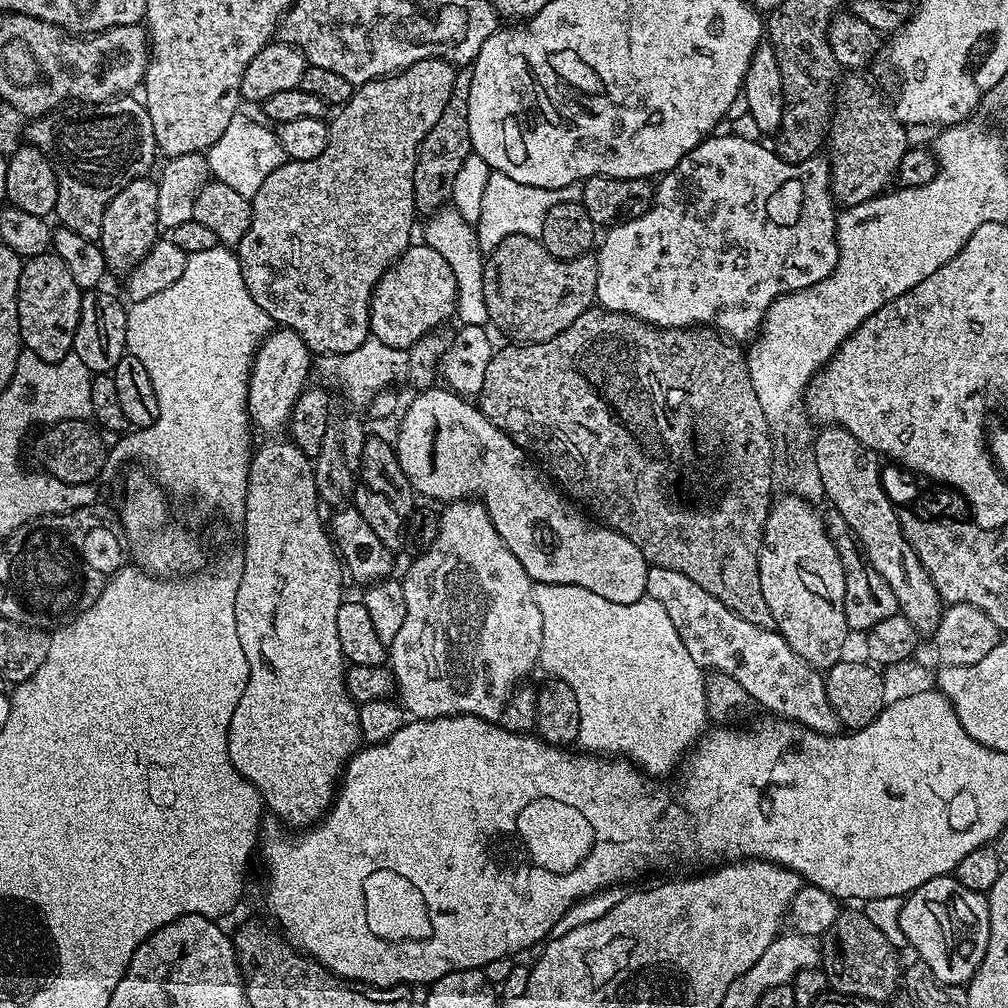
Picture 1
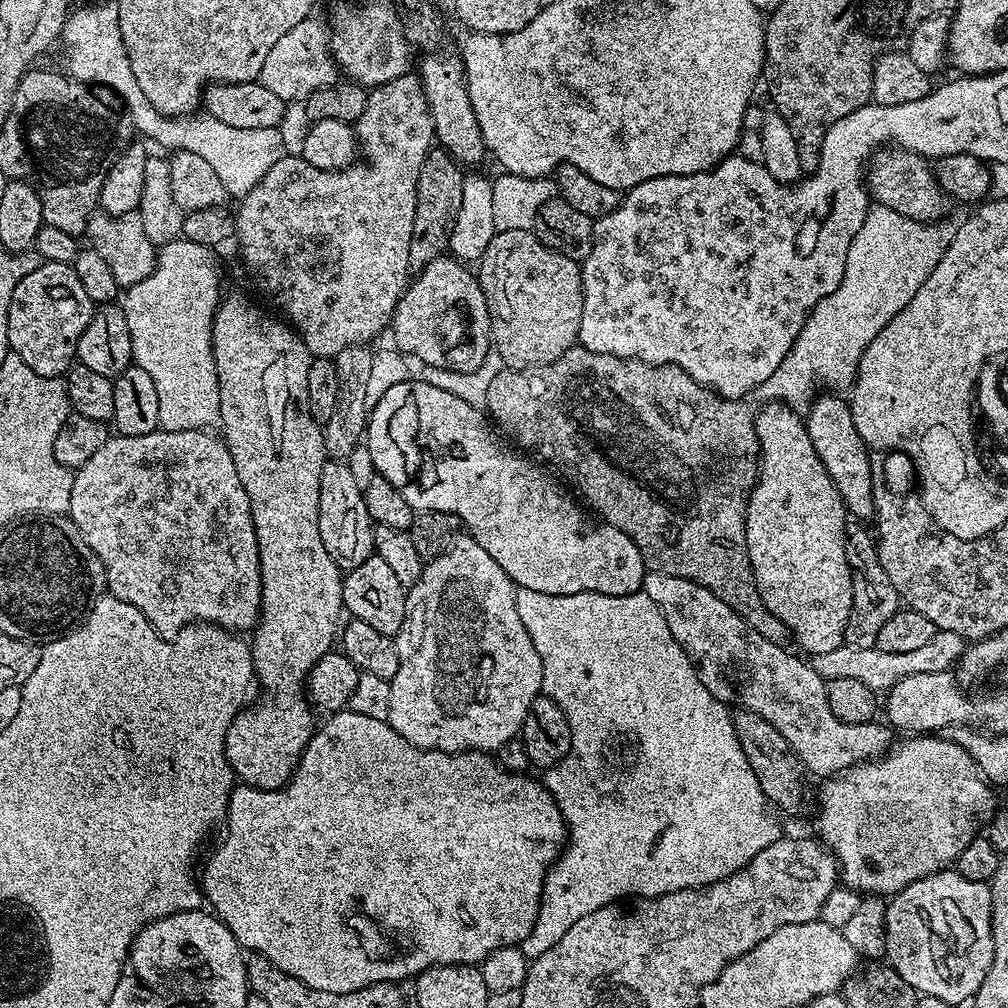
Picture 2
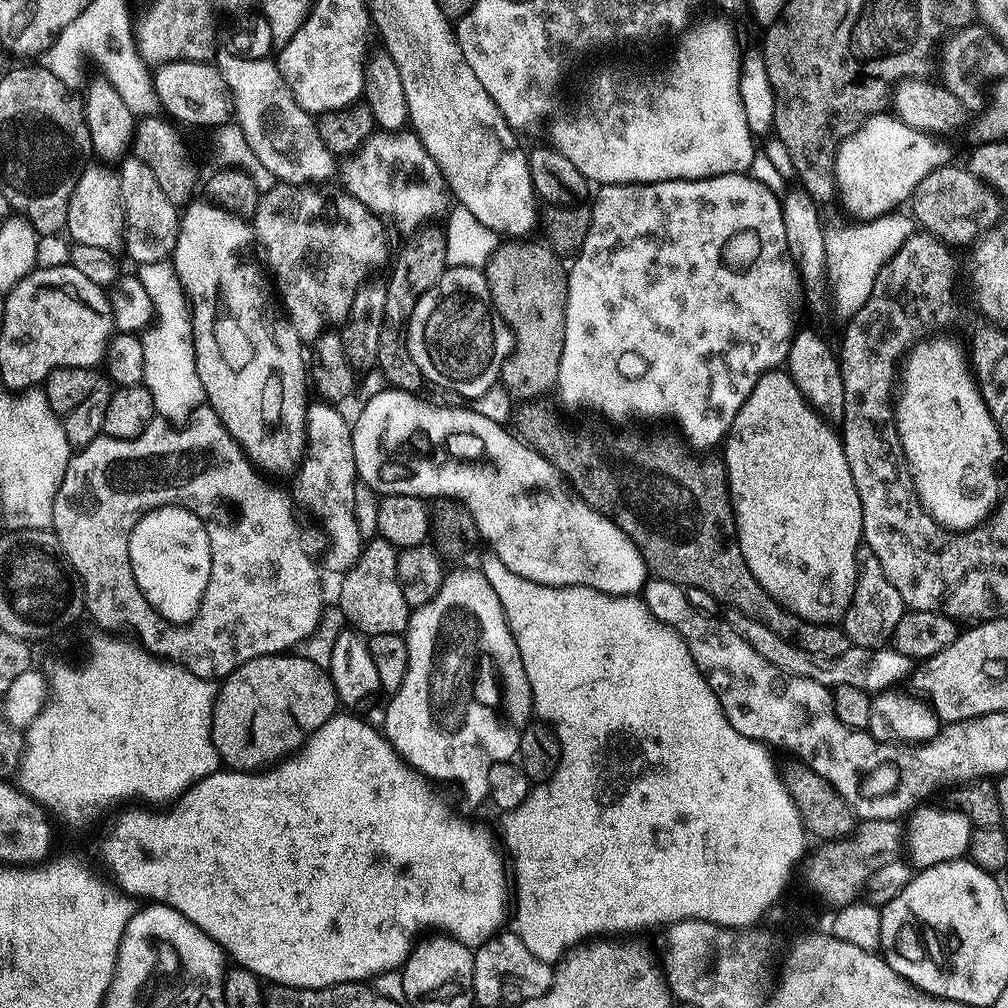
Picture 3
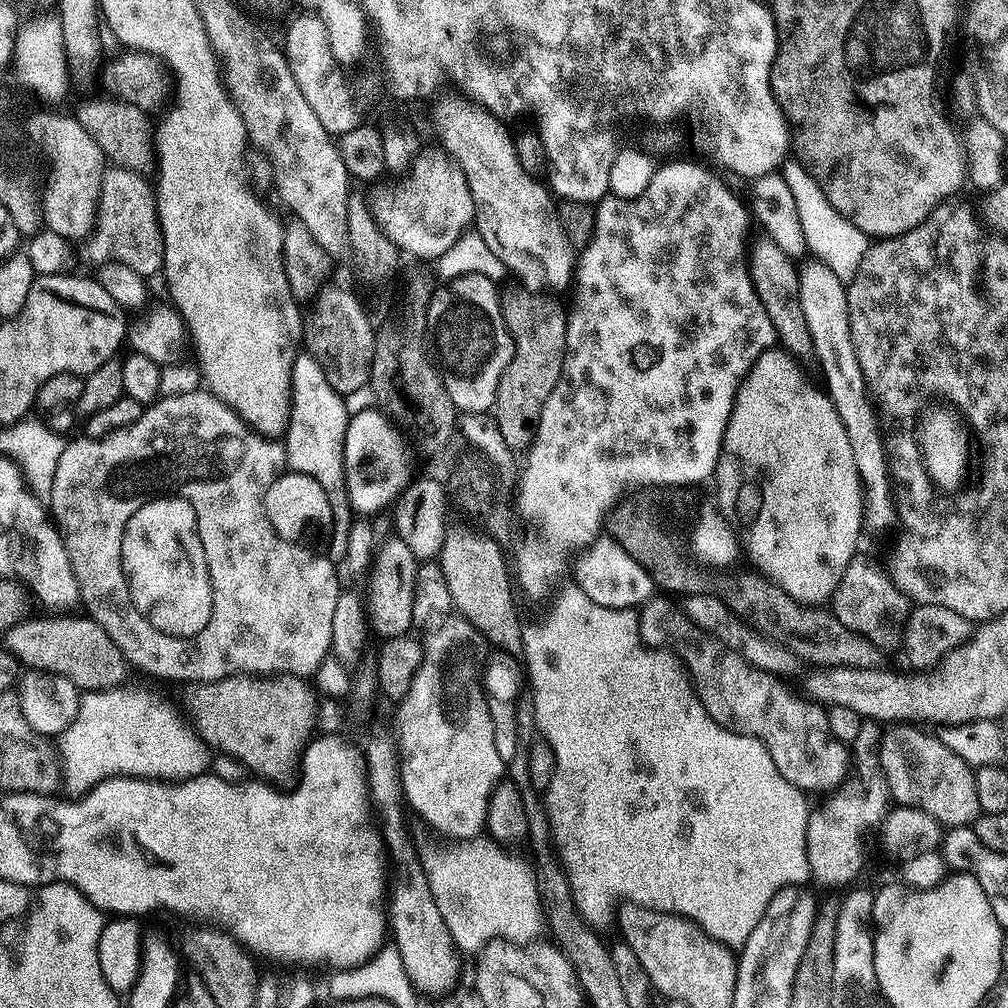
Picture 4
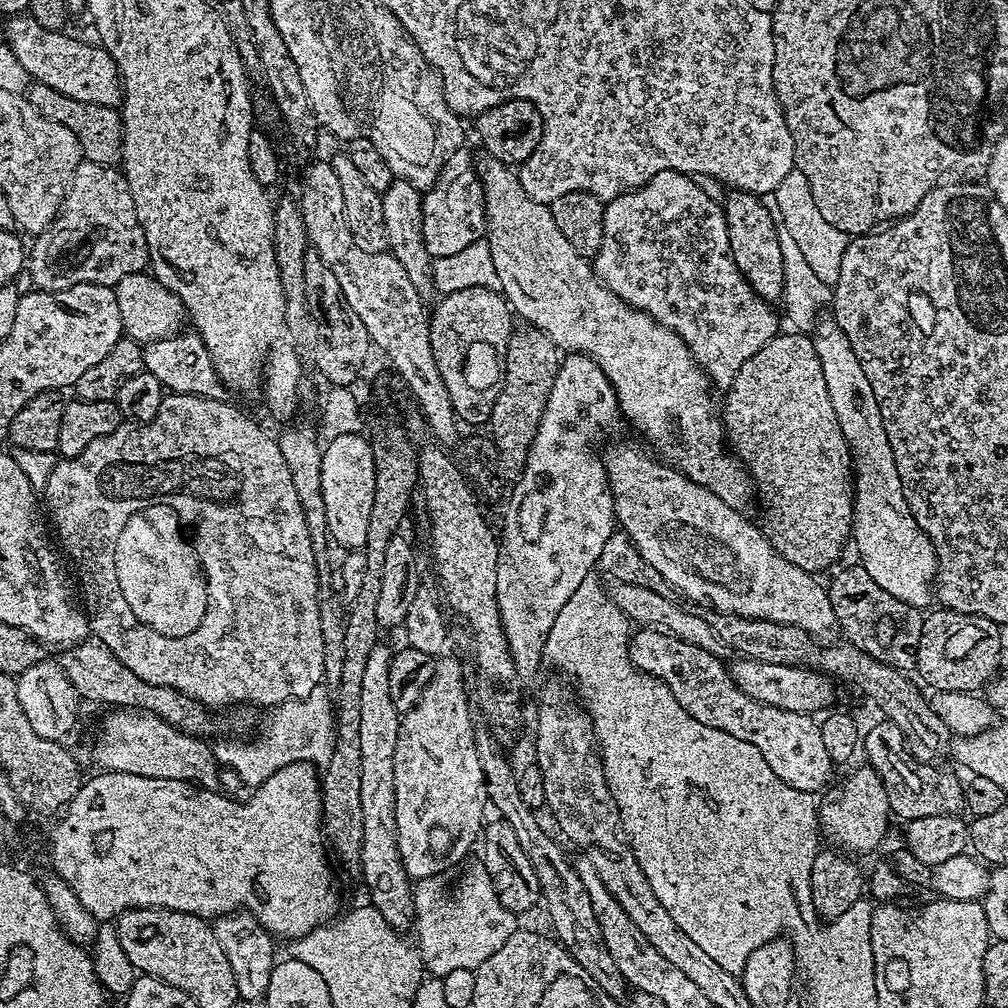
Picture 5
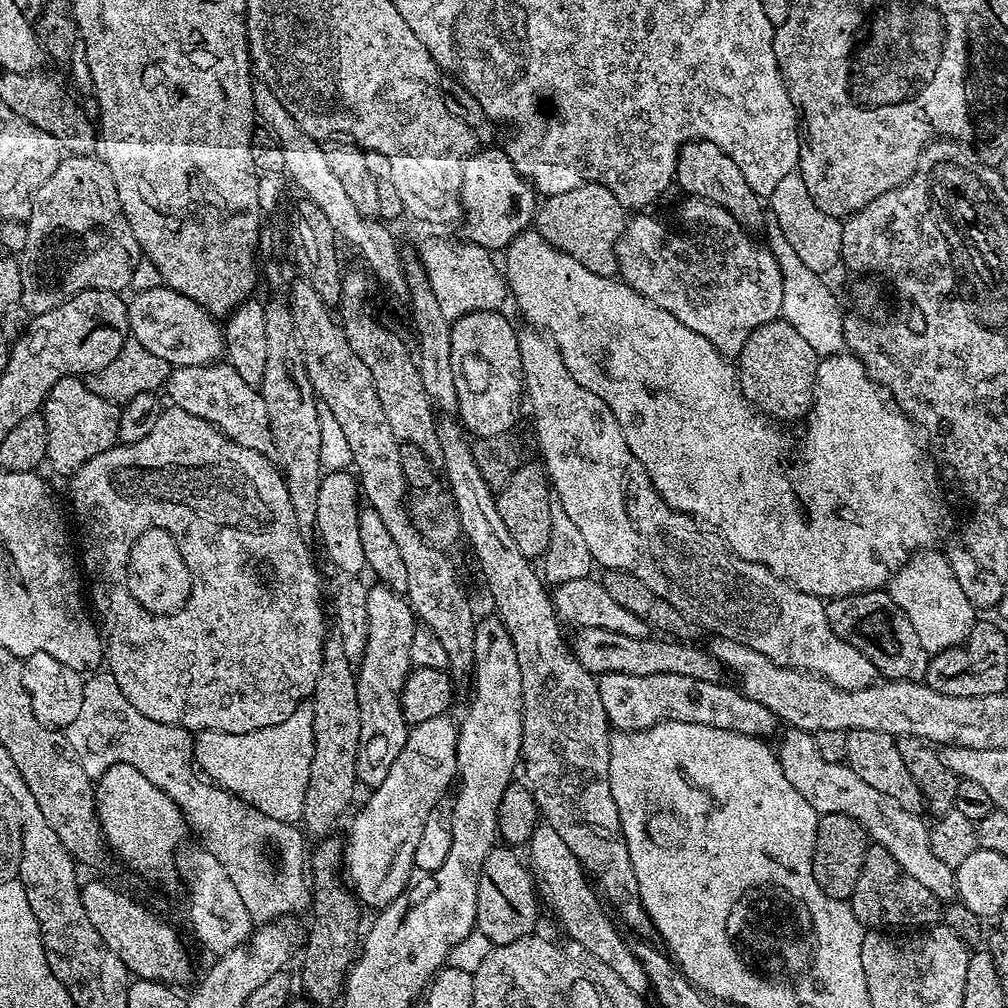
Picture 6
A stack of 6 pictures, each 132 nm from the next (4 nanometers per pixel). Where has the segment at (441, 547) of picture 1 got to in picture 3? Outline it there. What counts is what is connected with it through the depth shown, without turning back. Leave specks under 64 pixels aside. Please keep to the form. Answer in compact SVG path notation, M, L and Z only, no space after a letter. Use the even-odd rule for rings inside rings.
M479 567L456 568L453 572L451 569L445 575L438 594L434 594L434 598L430 602L426 602L422 607L411 609L408 618L406 639L408 642L408 669L406 670L406 678L402 682L400 689L391 693L389 700L392 701L389 702L388 709L384 712L382 731L410 767L417 768L419 772L434 782L439 782L439 780L457 780L470 795L483 797L488 791L490 766L511 761L519 753L521 729L523 729L525 724L529 723L530 717L533 715L533 710L532 687L526 676L526 666L522 666L522 654L518 654L516 639L506 622L506 614L504 613L502 602L498 602L498 594L494 594L493 587L490 586L490 582L486 582L486 578L480 572ZM476 668L493 668L496 671L496 676L500 679L501 686L504 687L504 712L508 715L508 720L513 725L503 724L500 721L499 714L476 693Z

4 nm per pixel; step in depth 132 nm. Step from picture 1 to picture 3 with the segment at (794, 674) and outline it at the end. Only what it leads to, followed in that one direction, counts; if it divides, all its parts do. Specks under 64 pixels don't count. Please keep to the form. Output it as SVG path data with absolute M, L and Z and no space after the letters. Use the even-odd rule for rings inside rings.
M655 578L649 579L642 589L643 602L654 614L654 618L668 624L686 642L698 670L706 678L710 690L714 690L730 726L734 726L738 734L769 746L777 744L778 747L793 752L796 755L793 757L799 763L815 770L822 778L826 778L826 782L830 782L830 786L834 786L834 790L838 790L838 794L842 794L844 801L852 807L853 813L861 821L888 820L888 812L892 812L892 808L904 808L904 804L908 804L908 792L904 792L904 800L872 800L872 796L892 792L902 784L904 772L908 774L913 771L911 751L900 752L899 743L875 740L867 730L843 724L834 714L832 694L825 684L779 672L762 654L758 654L758 650L754 650L754 646L735 626L729 621L727 624L716 616L699 612L688 601L687 595L689 593L681 585Z

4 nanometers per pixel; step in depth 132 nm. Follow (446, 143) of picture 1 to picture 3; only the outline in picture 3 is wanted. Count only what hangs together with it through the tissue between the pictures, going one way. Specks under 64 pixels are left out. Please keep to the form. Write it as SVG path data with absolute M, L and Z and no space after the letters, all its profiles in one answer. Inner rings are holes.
M421 226L407 237L404 249L395 253L390 268L393 272L385 283L386 314L383 316L382 334L379 336L379 350L377 367L384 373L387 381L395 388L404 391L419 391L424 379L416 364L409 356L407 348L407 333L404 329L408 325L410 314L422 296L441 277L448 267L446 258L446 234L443 227L428 228Z

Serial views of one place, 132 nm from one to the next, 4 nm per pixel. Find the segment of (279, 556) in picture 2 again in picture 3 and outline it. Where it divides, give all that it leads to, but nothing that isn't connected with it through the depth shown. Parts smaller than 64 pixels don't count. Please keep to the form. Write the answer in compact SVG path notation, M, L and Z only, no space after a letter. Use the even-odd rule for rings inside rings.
M189 203L183 209L178 242L170 263L176 267L192 309L194 358L207 407L218 414L222 426L226 426L234 442L238 442L245 456L261 473L269 477L288 476L291 472L293 475L304 463L308 447L310 372L306 360L304 364L305 345L278 303L265 269L258 263L251 223L231 216L216 204L196 203Z

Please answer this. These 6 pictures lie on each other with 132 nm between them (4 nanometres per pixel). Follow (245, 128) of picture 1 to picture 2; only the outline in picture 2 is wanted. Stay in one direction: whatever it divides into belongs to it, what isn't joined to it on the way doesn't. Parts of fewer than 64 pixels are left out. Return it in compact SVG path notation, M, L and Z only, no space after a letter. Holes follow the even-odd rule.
M115 3L92 4L89 8L77 7L64 24L62 45L68 55L67 75L84 84L112 89L120 97L126 114L132 119L133 129L145 136L145 141L153 140L164 148L172 148L173 153L189 152L198 154L218 174L222 186L226 186L229 197L242 198L286 154L283 131L280 128L255 128L242 130L238 126L226 126L218 118L207 114L196 114L191 118L164 116L142 94L134 70L130 70L130 58L122 42L122 30L118 22Z

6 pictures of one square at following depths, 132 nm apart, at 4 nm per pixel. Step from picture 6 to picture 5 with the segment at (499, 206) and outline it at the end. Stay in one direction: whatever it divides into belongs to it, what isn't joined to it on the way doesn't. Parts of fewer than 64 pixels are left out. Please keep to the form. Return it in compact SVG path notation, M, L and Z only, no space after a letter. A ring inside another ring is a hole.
M465 154L454 155L440 169L436 183L423 193L424 235L426 250L435 258L458 254L458 250L466 250L477 238L486 232L484 219L484 187L474 183L474 164Z

